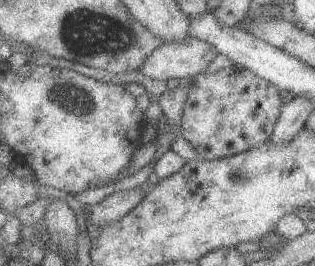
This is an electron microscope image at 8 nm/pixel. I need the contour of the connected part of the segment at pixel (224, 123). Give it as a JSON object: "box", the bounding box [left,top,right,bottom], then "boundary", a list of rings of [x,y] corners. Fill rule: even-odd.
{"box":[181,67,284,161],"boundary":[[[235,67],[232,71],[225,68],[201,73],[184,83],[189,88],[189,94],[187,94],[187,104],[185,104],[183,118],[181,118],[181,126],[183,127],[181,135],[198,152],[199,158],[214,161],[243,154],[247,150],[259,148],[263,143],[273,138],[284,105],[281,96],[279,96],[281,90],[273,82],[267,82],[267,79],[261,78],[253,70]]]}

